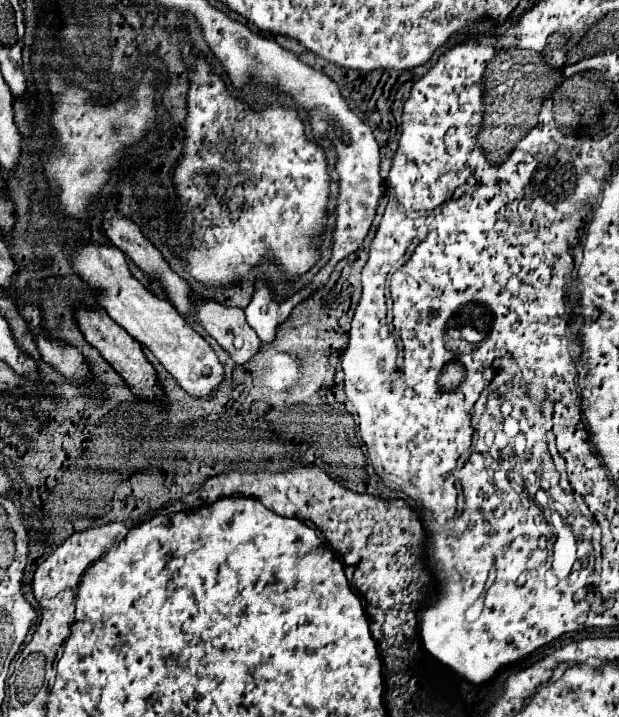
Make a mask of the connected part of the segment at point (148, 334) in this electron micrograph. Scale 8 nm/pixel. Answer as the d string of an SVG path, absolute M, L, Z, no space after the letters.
M86 246L74 256L74 270L102 292L100 302L108 316L142 346L146 346L178 380L178 384L184 386L186 392L198 398L206 398L216 390L216 386L222 382L224 370L208 342L186 324L186 320L168 300L156 298L136 278L132 278L124 254L118 248Z

